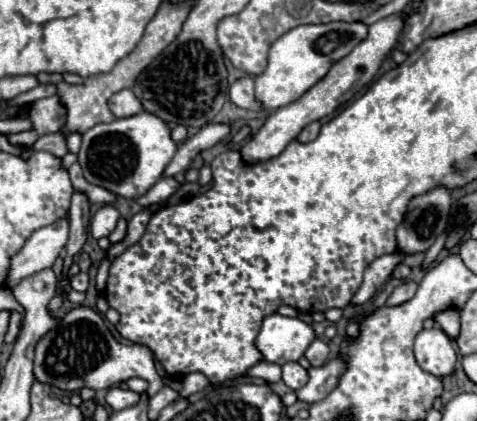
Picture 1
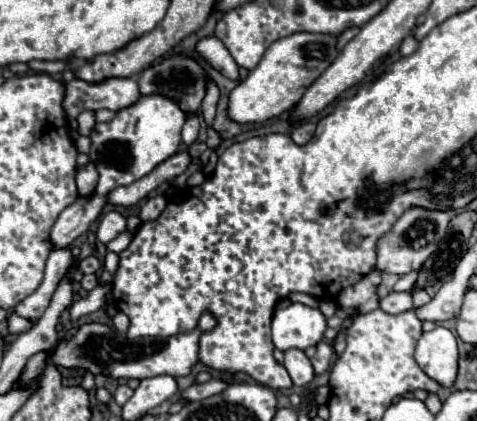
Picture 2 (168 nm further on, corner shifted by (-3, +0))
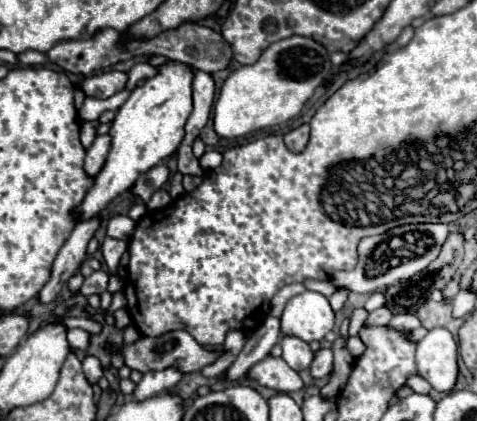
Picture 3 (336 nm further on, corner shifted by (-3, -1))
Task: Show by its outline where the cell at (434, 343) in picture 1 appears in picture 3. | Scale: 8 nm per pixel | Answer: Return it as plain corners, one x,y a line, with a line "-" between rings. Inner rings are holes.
433,328
417,342
417,370
437,392
451,392
458,376
458,345
447,328

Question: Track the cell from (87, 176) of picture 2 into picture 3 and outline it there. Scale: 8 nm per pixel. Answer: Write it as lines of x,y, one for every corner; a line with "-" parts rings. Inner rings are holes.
97,136
93,146
87,150
87,156
85,156
85,166
83,170
89,174
89,176
97,176
99,170
103,168
105,160
107,160
107,152
109,152
109,136

